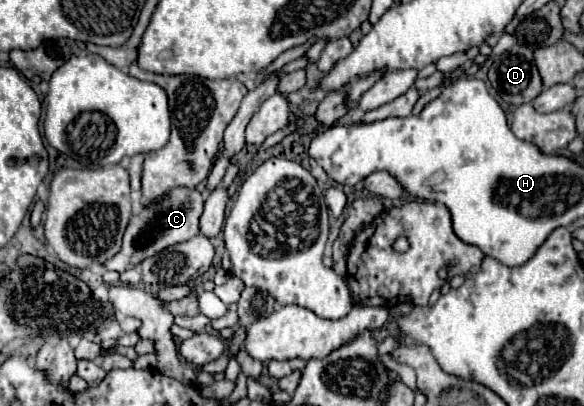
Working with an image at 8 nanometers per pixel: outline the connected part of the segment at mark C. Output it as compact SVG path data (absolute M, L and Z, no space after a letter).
M178 186L174 190L170 190L168 194L164 194L162 198L154 200L150 206L140 208L132 218L130 224L124 232L124 240L122 240L122 248L120 252L104 262L106 270L116 270L116 272L124 272L128 268L134 268L138 264L142 264L146 258L154 256L156 252L174 246L178 242L190 240L194 238L200 230L198 230L198 220L202 216L202 206L204 206L204 196L202 192L198 192L196 188L184 188Z

